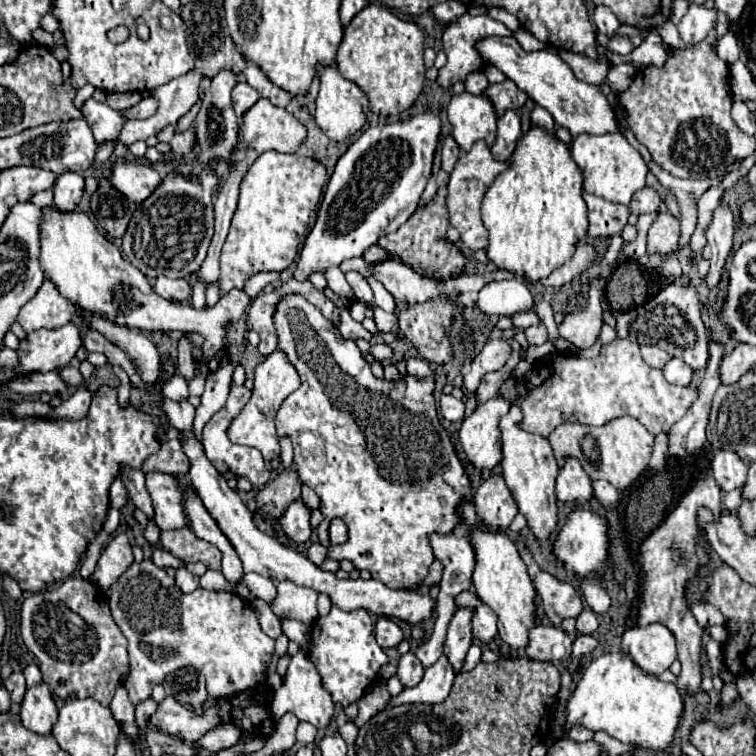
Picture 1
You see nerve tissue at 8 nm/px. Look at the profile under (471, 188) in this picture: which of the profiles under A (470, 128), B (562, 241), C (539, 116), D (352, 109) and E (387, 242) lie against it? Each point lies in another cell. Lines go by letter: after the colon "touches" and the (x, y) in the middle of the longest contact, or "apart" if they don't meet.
A: touches (473, 144)
B: touches (482, 202)
C: apart
D: apart
E: touches (445, 203)

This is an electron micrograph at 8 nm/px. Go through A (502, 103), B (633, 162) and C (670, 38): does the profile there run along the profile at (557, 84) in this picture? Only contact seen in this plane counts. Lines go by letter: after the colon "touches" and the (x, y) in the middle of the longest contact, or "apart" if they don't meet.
A: touches (518, 86)
B: touches (595, 134)
C: apart

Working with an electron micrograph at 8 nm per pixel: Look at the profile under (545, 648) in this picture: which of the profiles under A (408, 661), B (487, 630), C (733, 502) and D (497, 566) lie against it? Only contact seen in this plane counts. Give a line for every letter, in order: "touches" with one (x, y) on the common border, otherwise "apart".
A: apart
B: apart
C: apart
D: touches (529, 635)

